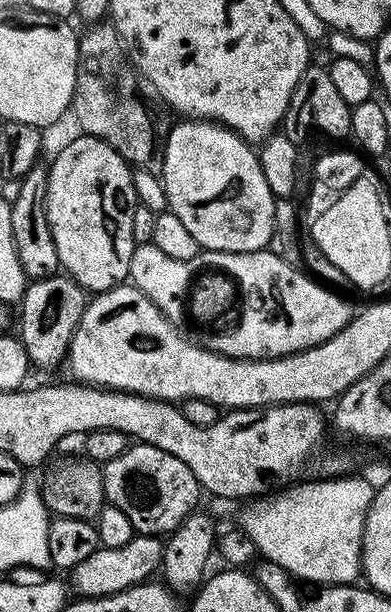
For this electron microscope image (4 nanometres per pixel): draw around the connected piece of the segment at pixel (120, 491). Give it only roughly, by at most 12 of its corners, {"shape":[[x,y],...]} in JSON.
{"shape":[[154,446],[104,463],[108,505],[165,536],[198,509],[195,472]]}

